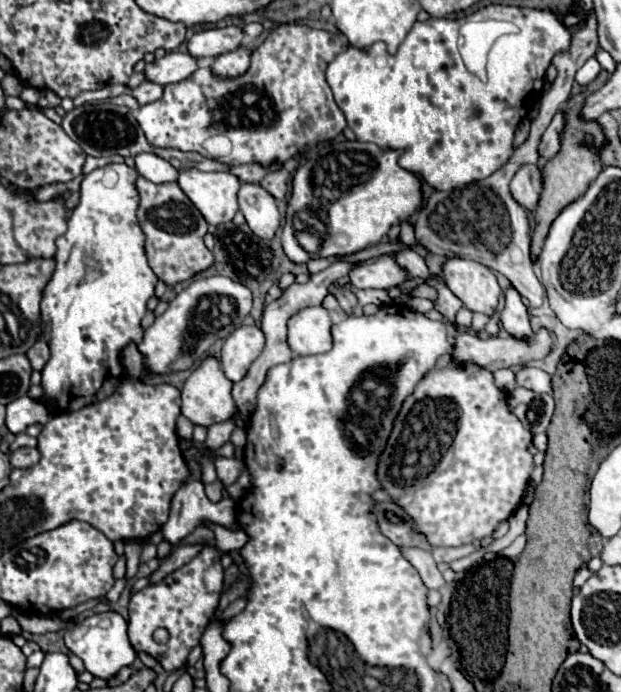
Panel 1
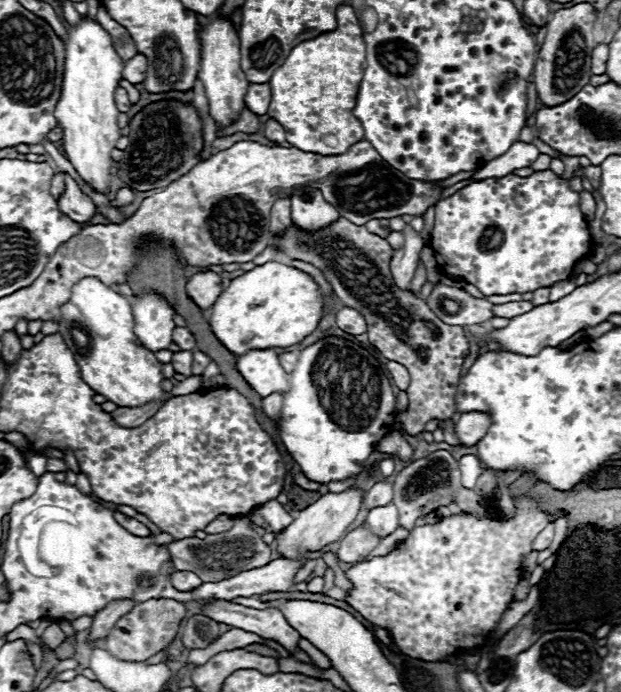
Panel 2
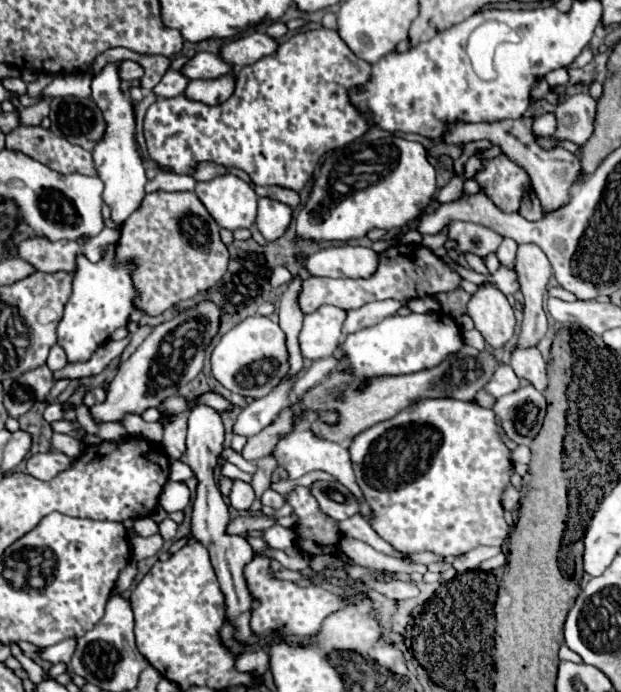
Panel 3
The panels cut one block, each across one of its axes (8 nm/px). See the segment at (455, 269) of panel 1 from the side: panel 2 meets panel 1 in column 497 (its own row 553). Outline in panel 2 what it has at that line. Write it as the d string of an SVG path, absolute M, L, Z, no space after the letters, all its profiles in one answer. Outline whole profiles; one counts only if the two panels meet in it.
M360 488L358 490L344 490L340 494L328 492L328 494L320 496L314 504L300 510L290 526L286 526L282 532L274 532L276 542L278 542L276 550L286 560L306 560L308 552L316 552L316 550L322 550L324 546L328 546L332 542L338 542L344 536L346 528L356 518L360 502L362 502L362 490Z

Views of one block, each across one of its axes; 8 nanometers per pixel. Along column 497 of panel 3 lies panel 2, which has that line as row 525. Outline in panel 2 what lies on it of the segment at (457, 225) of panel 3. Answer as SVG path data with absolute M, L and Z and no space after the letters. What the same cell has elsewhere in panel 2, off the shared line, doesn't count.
M236 518L228 532L208 534L206 538L184 538L168 544L172 554L172 564L176 570L192 570L200 574L202 582L220 582L220 578L230 578L240 570L252 570L256 566L266 566L270 562L272 548L262 542L260 534L250 528L248 518Z

